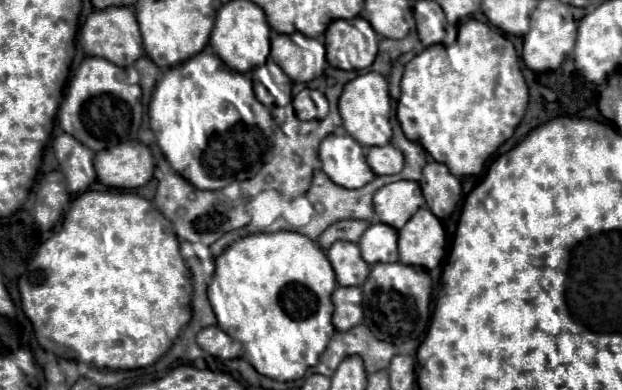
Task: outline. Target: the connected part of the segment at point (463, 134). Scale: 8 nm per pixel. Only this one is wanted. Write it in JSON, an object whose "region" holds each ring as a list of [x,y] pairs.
{"region":[[[476,19],[464,21],[458,29],[456,43],[452,47],[446,47],[446,51],[444,45],[430,45],[406,64],[404,73],[408,75],[404,75],[400,83],[402,93],[397,103],[396,117],[400,121],[404,135],[410,141],[422,145],[438,163],[446,163],[452,175],[482,178],[495,155],[498,157],[498,147],[512,137],[516,125],[522,121],[528,105],[528,87],[522,77],[520,60],[514,51],[514,45],[502,33],[494,31],[486,23]]]}

